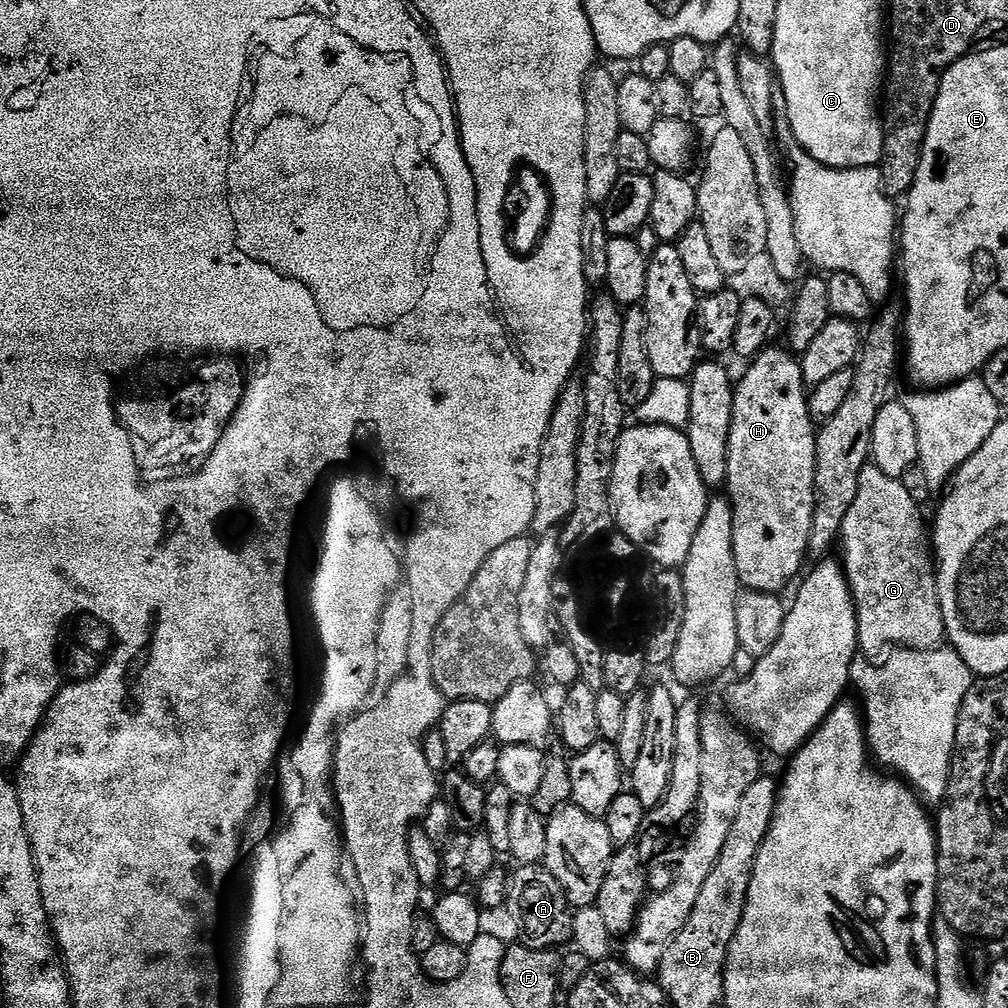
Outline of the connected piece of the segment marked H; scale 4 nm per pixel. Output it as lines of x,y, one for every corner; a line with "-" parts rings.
765,347
751,361
752,364
744,372
741,380
734,384
734,410
730,422
730,442
728,443
728,478
726,481
727,495
732,505
732,537
734,538
734,562
738,566
738,578
741,585
750,592
774,592
783,593
783,588
795,578
801,575
800,567
804,564
804,556
809,555
808,543
812,533
814,522
814,510
816,509
816,433
817,425
811,414
808,413
808,392
804,382
804,375
800,369
799,359
787,347

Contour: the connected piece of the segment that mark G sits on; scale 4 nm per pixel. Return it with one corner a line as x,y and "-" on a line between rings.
874,463
865,464
860,472
858,494
840,527
839,543
844,543
842,567
848,577
852,601
856,603
859,651
880,652
883,648
938,648
945,643
944,619
936,593
936,564
930,547
930,532
924,529
921,505
910,498
900,482
893,482

